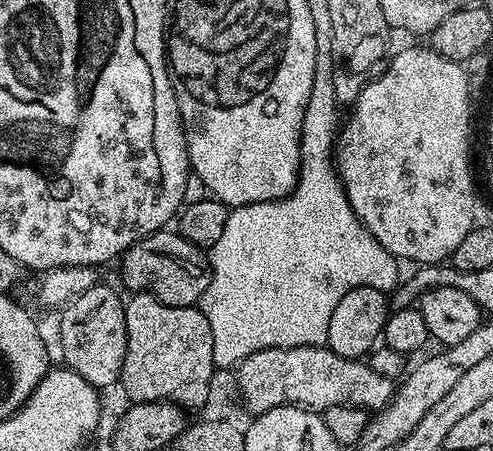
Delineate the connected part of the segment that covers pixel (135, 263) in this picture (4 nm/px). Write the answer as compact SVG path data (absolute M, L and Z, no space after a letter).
M159 231L137 241L122 254L120 264L122 281L131 294L152 293L165 305L194 307L201 302L204 291L208 291L210 259L207 250L184 239L177 231Z

